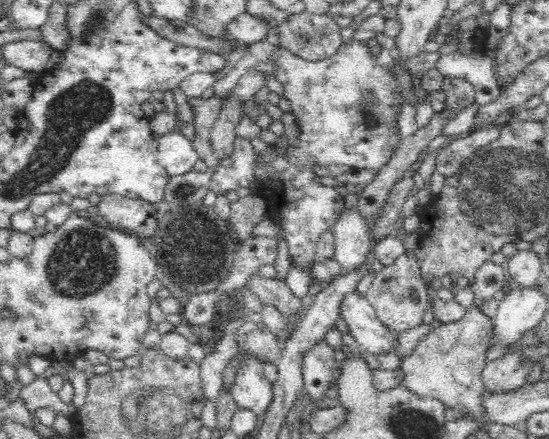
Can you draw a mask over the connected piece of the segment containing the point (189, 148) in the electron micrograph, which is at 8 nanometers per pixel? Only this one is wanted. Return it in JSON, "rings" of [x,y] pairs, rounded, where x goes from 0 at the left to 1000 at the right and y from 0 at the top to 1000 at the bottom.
{"rings":[[[317,298],[288,314],[288,349],[295,376],[310,399],[332,399],[352,385],[362,362],[350,319],[335,312],[330,298]]]}

